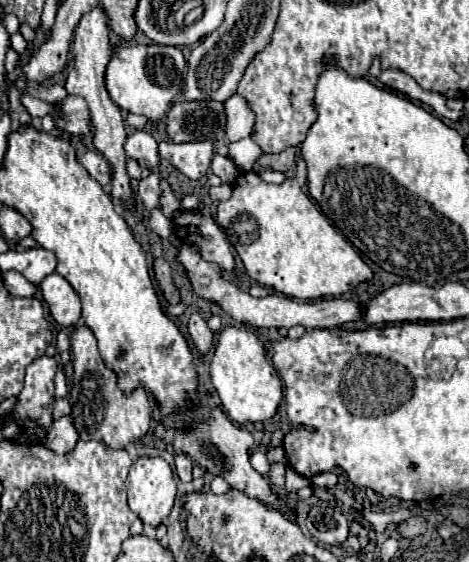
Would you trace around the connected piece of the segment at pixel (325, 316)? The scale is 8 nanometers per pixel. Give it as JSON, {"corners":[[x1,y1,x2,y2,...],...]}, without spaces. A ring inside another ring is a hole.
{"corners":[[189,244,181,246,181,250,177,254,177,262,187,272,191,288,197,296,201,296,203,300,215,302,229,316,233,316,233,320,247,324,247,326,253,326,253,328,291,328,297,324,305,326,307,330,311,330,311,328,335,328,335,326,343,326,345,322,355,322,361,318,361,306,357,302,345,300,345,298,319,298,313,302,301,302,301,300,295,302,293,298,279,296,279,294,269,294,265,298,253,298,245,290,241,290,235,284,231,284,229,280,225,280,221,276,221,268,215,262,203,260,199,250,195,246,189,246],[203,276,209,278,207,286,199,284,199,278,203,278]]}

